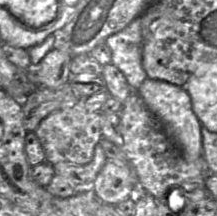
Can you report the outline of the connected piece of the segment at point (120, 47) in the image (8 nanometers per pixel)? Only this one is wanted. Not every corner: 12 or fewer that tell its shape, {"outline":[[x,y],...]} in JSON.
{"outline":[[141,16],[105,44],[112,64],[137,90],[142,66]]}

